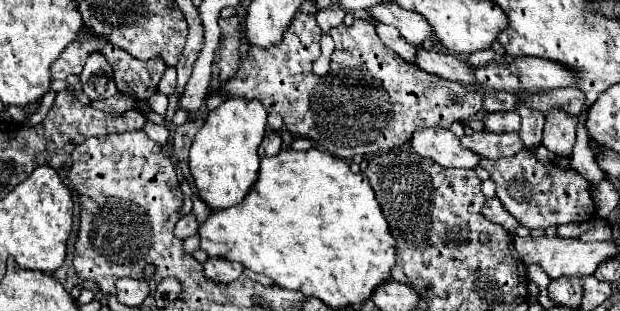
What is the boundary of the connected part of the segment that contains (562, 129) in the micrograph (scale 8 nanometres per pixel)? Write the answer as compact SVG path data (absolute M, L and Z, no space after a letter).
M550 109L544 123L544 145L556 155L570 155L576 141L578 115L562 113L562 109Z

